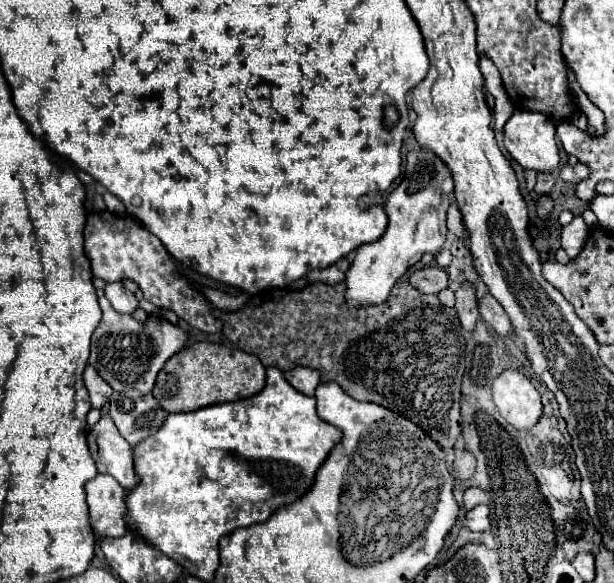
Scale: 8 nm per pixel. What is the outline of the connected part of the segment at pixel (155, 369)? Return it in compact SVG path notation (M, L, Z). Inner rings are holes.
M105 297L99 299L99 305L103 311L103 317L91 337L89 365L95 367L97 373L101 373L101 377L115 391L139 389L141 393L149 393L165 361L183 349L185 339L187 339L185 331L181 331L177 325L171 325L169 321L155 317L155 315L151 315L149 321L143 325L135 321L131 315L125 317L117 313Z

